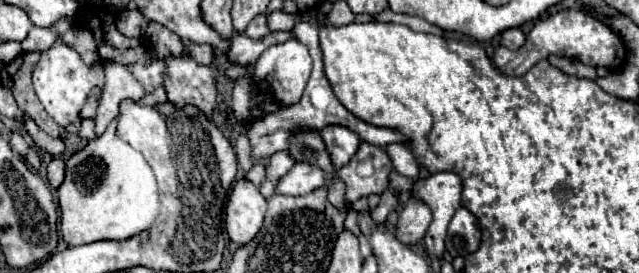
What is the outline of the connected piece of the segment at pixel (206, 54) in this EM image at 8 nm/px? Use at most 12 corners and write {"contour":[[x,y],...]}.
{"contour":[[190,44],[190,54],[202,66],[212,64],[214,54],[210,46]]}

